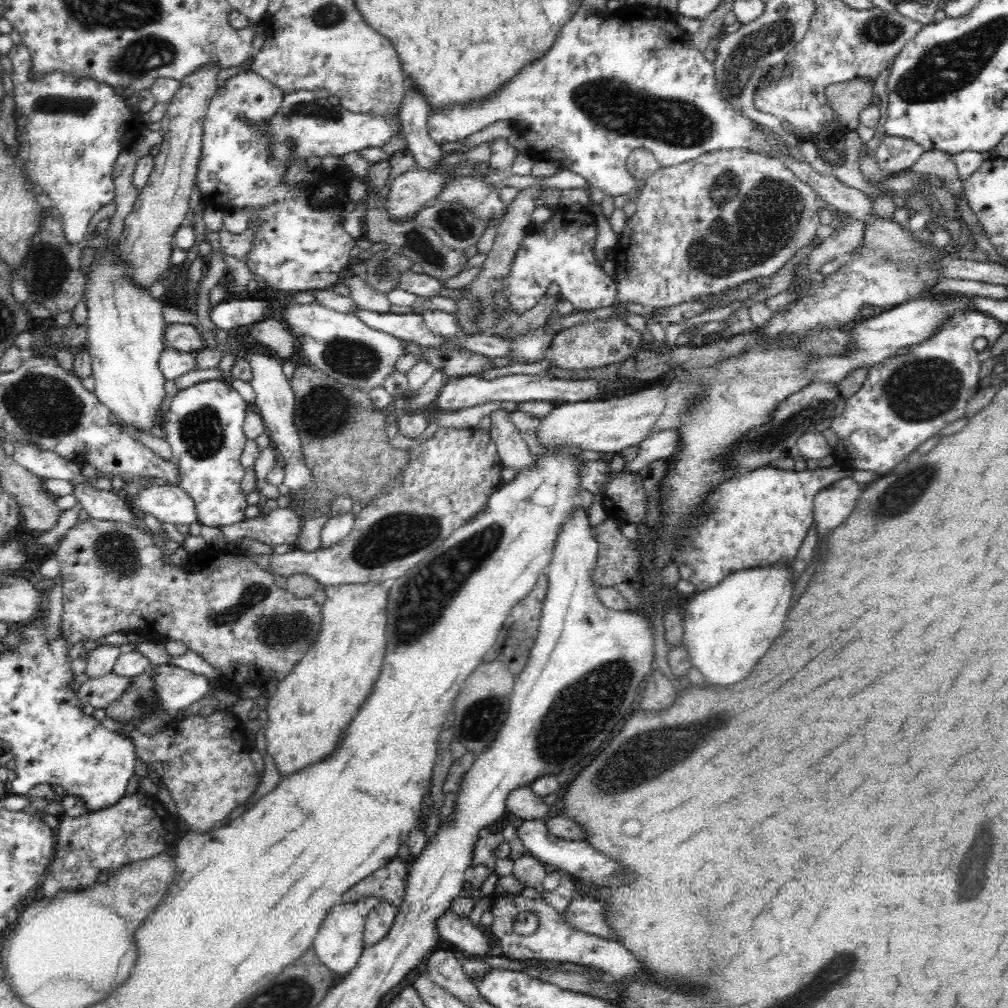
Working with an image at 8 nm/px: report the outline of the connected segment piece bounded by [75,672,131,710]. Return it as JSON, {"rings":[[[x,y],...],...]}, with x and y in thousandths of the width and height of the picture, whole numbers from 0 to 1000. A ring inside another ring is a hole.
{"rings":[[[111,667],[103,673],[87,675],[83,679],[75,680],[74,688],[82,699],[88,698],[97,704],[97,702],[105,702],[117,690],[121,690],[123,685],[129,681],[129,674],[120,673]]]}

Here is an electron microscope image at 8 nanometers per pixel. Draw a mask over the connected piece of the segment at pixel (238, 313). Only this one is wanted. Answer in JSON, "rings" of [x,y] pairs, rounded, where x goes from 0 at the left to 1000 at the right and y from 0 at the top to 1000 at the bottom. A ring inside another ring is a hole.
{"rings":[[[232,296],[227,300],[221,298],[208,305],[206,313],[212,323],[227,330],[236,324],[260,318],[266,312],[266,302],[258,297]]]}

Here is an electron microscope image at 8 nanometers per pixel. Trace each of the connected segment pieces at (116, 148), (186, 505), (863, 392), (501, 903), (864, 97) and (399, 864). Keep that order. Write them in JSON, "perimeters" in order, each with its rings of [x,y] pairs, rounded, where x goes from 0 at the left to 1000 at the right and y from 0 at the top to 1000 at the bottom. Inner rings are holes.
{"perimeters":[[[[23,44],[14,45],[7,56],[14,64],[11,76],[15,83],[16,139],[20,141],[20,157],[24,159],[26,175],[52,200],[50,203],[59,215],[65,239],[71,243],[78,241],[85,234],[89,216],[114,196],[113,182],[109,176],[111,163],[121,149],[137,139],[144,126],[140,121],[140,112],[127,109],[124,97],[115,94],[112,85],[59,70],[48,71],[40,77],[33,75],[32,56]]],[[[150,480],[135,490],[118,488],[128,500],[129,506],[139,513],[149,510],[159,518],[182,521],[195,518],[192,497],[177,481]]],[[[957,308],[944,312],[940,317],[933,321],[917,339],[904,343],[897,355],[887,352],[860,366],[854,385],[838,397],[838,405],[833,413],[826,415],[824,425],[832,435],[832,457],[839,464],[863,466],[871,470],[880,470],[893,458],[897,458],[903,450],[909,450],[913,440],[931,431],[942,419],[950,417],[958,411],[962,395],[968,391],[972,379],[972,365],[983,355],[984,344],[996,329],[997,321],[990,319],[981,313],[970,309]],[[966,335],[978,335],[980,345],[969,349],[964,344]]],[[[517,888],[494,889],[494,893],[488,894],[486,906],[488,915],[486,923],[488,929],[496,936],[497,946],[505,952],[552,952],[552,954],[569,954],[569,956],[581,956],[592,961],[598,961],[605,971],[617,972],[619,968],[629,970],[629,966],[635,962],[631,949],[625,943],[619,941],[612,935],[593,929],[580,927],[577,924],[565,920],[556,907],[542,897],[540,893],[526,893]],[[516,906],[530,907],[534,917],[526,924],[526,929],[517,929],[510,924],[510,913]]],[[[842,79],[833,83],[821,83],[817,87],[819,102],[831,114],[838,131],[847,130],[852,124],[852,113],[869,100],[865,91],[867,79]]],[[[393,849],[389,855],[355,875],[349,883],[345,883],[339,889],[339,895],[349,896],[365,890],[376,891],[391,899],[394,908],[397,907],[404,881],[405,858],[406,856],[397,854]]]]}

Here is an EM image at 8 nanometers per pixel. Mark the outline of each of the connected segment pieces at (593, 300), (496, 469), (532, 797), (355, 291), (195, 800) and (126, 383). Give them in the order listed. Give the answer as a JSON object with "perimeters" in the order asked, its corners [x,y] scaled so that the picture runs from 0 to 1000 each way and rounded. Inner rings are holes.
{"perimeters":[[[[550,206],[538,222],[528,222],[510,255],[501,288],[505,290],[507,306],[518,312],[526,308],[538,295],[546,280],[556,285],[555,292],[568,302],[570,308],[591,308],[607,305],[612,284],[591,259],[589,243],[592,220],[583,207]]],[[[476,423],[466,426],[450,426],[437,424],[435,428],[429,433],[429,435],[412,441],[406,445],[407,458],[405,458],[405,464],[399,466],[399,475],[391,477],[384,487],[375,489],[365,502],[362,502],[355,513],[352,514],[349,527],[335,540],[324,545],[315,545],[312,548],[302,548],[298,545],[293,547],[286,547],[283,550],[275,551],[272,549],[270,552],[264,553],[256,550],[253,554],[253,558],[257,560],[262,565],[270,567],[270,569],[280,569],[280,571],[292,571],[293,569],[304,569],[310,572],[313,576],[315,576],[317,581],[335,581],[335,579],[363,579],[363,577],[377,577],[388,578],[400,568],[405,567],[408,563],[411,563],[417,556],[423,554],[429,546],[433,543],[437,543],[448,528],[456,525],[459,520],[462,520],[472,508],[478,506],[484,498],[484,494],[487,490],[490,490],[496,482],[500,479],[497,472],[499,463],[497,462],[497,455],[493,447],[493,442],[486,434],[486,429],[480,429]]],[[[514,780],[512,784],[504,786],[502,790],[502,806],[505,810],[516,810],[518,813],[528,813],[528,812],[544,813],[544,802],[526,780]]],[[[343,266],[337,272],[337,279],[345,285],[346,294],[351,297],[354,306],[385,311],[383,293],[365,282],[361,272],[351,271],[348,266]]],[[[226,704],[200,705],[178,715],[173,722],[164,721],[153,730],[131,724],[135,750],[153,760],[157,774],[165,778],[177,802],[177,810],[185,813],[187,823],[206,825],[232,802],[241,800],[254,784],[261,766],[256,766],[248,751],[248,744],[230,735],[236,712]],[[146,738],[155,738],[154,746],[146,746]]],[[[96,226],[90,231],[85,244],[92,247],[92,258],[83,270],[83,290],[85,297],[86,315],[85,339],[82,344],[90,353],[91,369],[94,375],[93,390],[103,403],[107,404],[113,418],[132,431],[134,425],[141,425],[143,429],[149,430],[152,423],[158,421],[160,407],[159,401],[164,393],[163,372],[157,366],[157,353],[163,345],[162,333],[164,324],[167,322],[162,314],[163,300],[153,296],[148,286],[137,284],[128,272],[130,269],[126,262],[122,262],[118,254],[118,236],[110,236],[103,229]]]]}

